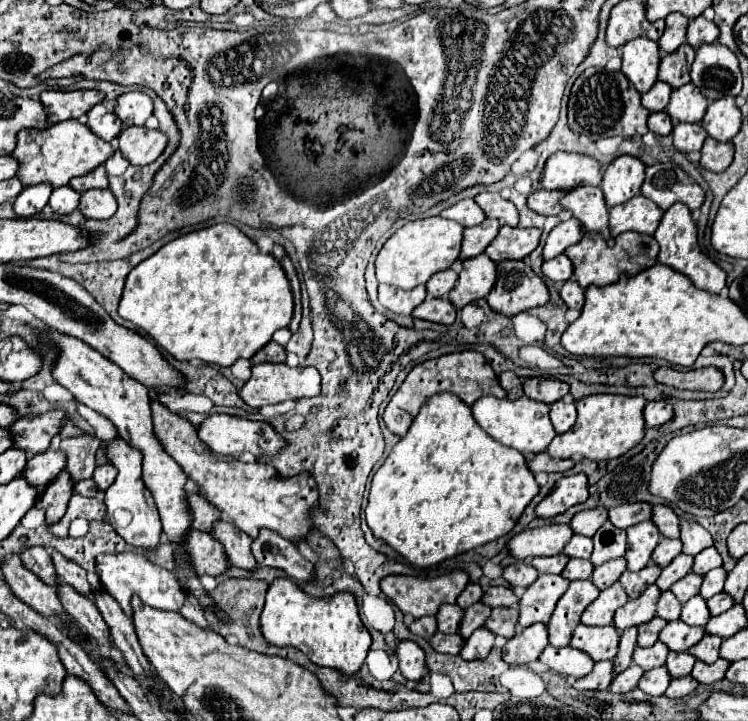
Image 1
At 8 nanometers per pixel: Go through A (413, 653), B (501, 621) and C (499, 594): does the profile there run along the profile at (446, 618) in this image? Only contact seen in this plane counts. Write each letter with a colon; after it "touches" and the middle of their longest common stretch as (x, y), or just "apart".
A: apart
B: apart
C: apart

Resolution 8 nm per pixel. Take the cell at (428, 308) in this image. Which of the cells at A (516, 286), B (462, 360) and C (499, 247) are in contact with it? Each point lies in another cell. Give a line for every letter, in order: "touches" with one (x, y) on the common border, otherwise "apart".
A: apart
B: apart
C: apart

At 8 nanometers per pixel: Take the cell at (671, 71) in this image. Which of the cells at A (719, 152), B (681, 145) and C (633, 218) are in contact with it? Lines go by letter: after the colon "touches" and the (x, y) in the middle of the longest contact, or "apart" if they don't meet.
A: apart
B: apart
C: apart

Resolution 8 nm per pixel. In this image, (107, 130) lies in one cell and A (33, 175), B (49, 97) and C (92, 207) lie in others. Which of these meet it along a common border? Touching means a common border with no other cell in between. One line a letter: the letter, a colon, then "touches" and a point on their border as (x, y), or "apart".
A: touches (94, 132)
B: touches (92, 109)
C: apart

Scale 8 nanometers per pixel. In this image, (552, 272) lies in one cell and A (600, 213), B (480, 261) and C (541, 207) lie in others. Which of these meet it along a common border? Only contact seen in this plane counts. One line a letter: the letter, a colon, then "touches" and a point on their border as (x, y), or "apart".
A: apart
B: apart
C: apart

